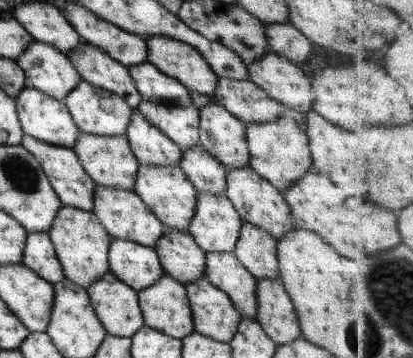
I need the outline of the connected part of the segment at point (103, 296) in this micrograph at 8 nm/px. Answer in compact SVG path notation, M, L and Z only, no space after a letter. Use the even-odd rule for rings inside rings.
M109 271L85 290L90 307L108 335L130 338L143 326L137 291Z

